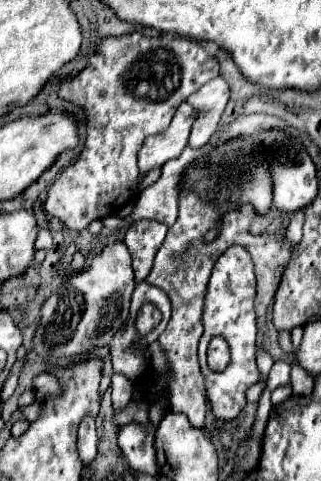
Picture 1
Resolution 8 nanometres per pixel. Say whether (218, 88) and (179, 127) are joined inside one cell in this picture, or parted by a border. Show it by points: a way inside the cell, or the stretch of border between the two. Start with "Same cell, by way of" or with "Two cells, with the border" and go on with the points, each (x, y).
Two cells, with the border (187, 101), (188, 104), (191, 104), (199, 112), (199, 118), (194, 122), (194, 125), (192, 126), (187, 145)

